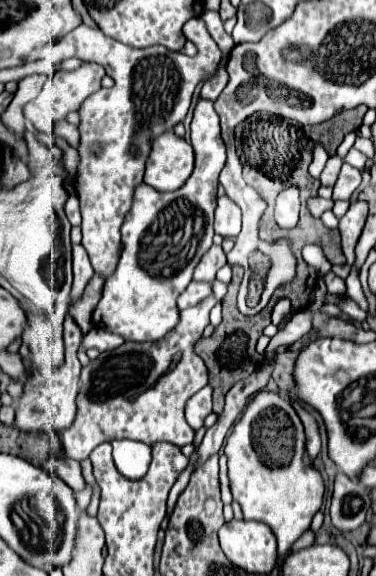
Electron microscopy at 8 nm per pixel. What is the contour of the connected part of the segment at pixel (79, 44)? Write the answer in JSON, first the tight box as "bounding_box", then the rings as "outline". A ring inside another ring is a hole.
{"bounding_box":[45,17,221,279],"outline":[[[201,17],[189,19],[183,25],[183,35],[197,47],[199,53],[195,57],[173,53],[163,45],[131,49],[129,45],[109,39],[99,29],[91,29],[87,25],[79,25],[67,33],[65,39],[47,45],[45,61],[51,69],[69,57],[79,57],[83,61],[103,65],[107,75],[115,81],[111,89],[101,89],[97,95],[91,95],[91,99],[87,99],[79,109],[81,165],[75,189],[83,215],[83,247],[89,253],[93,269],[103,279],[111,277],[117,269],[121,249],[119,229],[131,209],[135,189],[143,183],[151,143],[159,135],[173,131],[173,127],[185,119],[195,85],[209,79],[221,61],[221,49],[211,39]],[[167,67],[171,67],[171,75],[167,75]],[[167,87],[171,87],[171,91]],[[169,93],[171,103],[167,103]]]}

